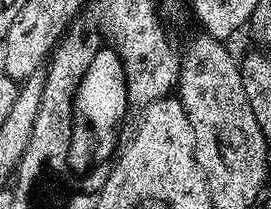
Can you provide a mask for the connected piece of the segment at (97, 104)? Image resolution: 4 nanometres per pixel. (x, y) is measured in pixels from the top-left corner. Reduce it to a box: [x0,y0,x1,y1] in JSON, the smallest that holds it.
[66,47,130,174]

